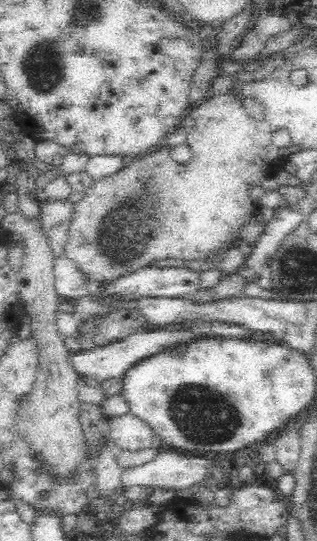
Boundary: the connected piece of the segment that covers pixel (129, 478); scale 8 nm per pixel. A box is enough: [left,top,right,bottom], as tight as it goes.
[121,451,224,490]

